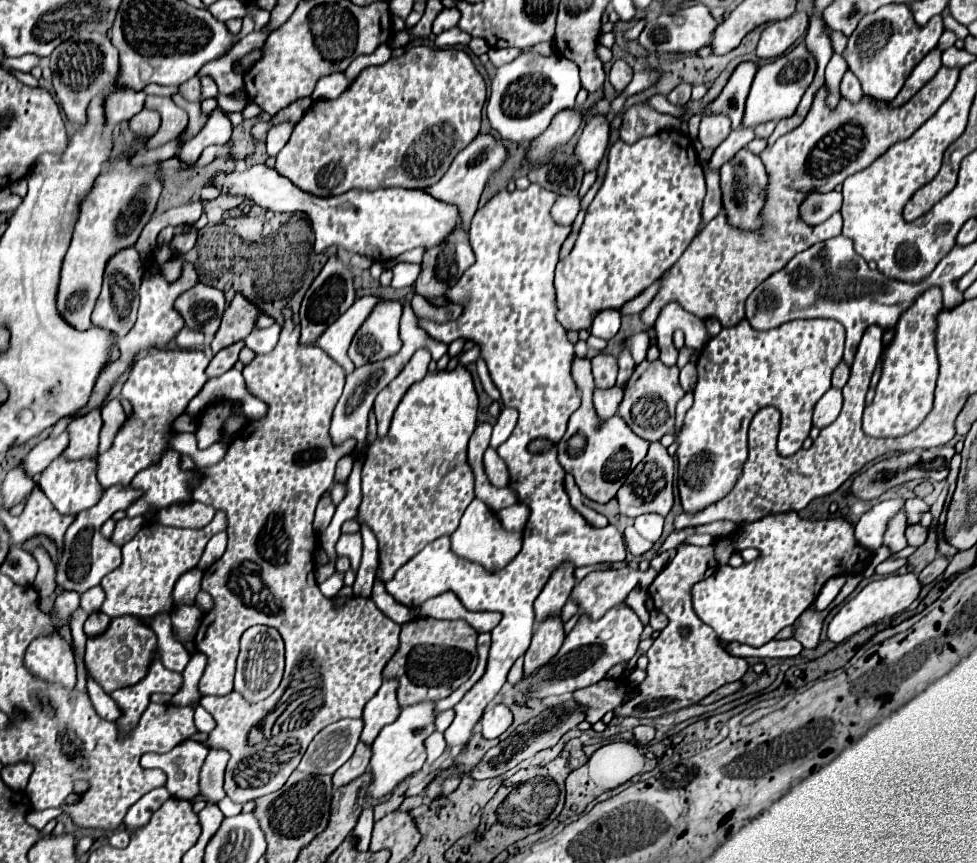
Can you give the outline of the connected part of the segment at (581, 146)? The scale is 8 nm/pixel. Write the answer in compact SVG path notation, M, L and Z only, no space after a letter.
M604 114L592 116L592 120L586 122L584 132L576 146L576 156L582 162L586 170L592 170L600 164L610 138L610 120Z

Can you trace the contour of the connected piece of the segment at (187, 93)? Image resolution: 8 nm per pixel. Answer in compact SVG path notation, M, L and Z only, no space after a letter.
M190 78L188 82L184 82L180 86L180 94L190 102L198 102L200 100L200 80L198 78Z

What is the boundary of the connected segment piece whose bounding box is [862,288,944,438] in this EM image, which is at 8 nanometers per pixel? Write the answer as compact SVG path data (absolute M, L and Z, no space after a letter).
M926 290L910 310L906 310L896 326L896 336L890 346L898 346L896 352L882 358L882 378L876 386L876 396L868 408L864 408L862 429L874 438L900 437L922 424L932 410L938 356L936 356L936 316L944 310L942 290Z

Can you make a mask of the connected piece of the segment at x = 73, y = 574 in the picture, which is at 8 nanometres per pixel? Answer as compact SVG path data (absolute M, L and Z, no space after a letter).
M118 484L118 486L108 488L96 506L92 506L90 510L80 512L76 516L76 520L70 524L70 528L66 532L64 552L62 552L60 562L56 566L56 582L62 584L64 590L74 590L74 592L84 594L92 586L98 586L100 580L108 572L112 572L118 564L121 564L121 547L104 538L100 534L100 526L108 518L112 518L112 514L116 510L126 510L128 504L132 504L132 500L138 500L140 496L144 496L144 492L140 492L132 486L126 486L126 484Z

